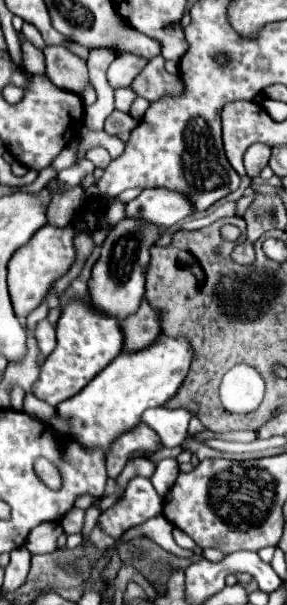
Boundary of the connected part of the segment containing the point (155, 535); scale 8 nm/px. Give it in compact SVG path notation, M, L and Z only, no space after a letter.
M163 515L151 518L143 524L131 528L123 535L123 542L133 540L135 536L145 535L157 544L159 544L166 551L178 557L191 557L194 555L192 550L186 550L179 547L172 535L173 524L171 524Z

